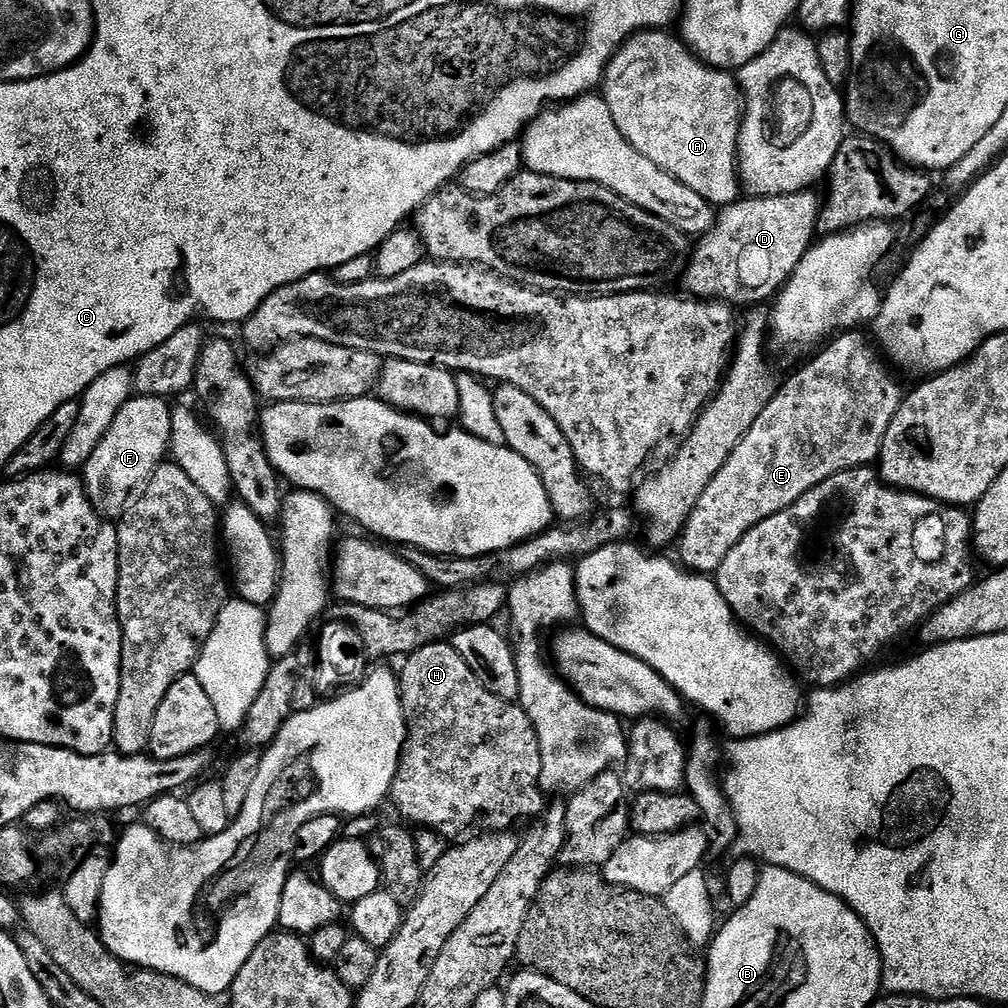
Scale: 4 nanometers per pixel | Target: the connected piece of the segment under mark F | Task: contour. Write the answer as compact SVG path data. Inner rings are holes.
M133 395L118 410L110 430L98 442L98 450L82 469L88 501L105 518L119 518L128 511L134 497L147 484L159 464L165 463L172 443L173 405L162 396Z

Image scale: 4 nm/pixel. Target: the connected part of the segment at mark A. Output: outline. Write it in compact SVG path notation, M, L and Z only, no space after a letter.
M668 30L635 32L610 58L604 71L602 95L610 106L614 126L638 150L666 174L678 178L690 190L702 194L713 206L735 204L742 196L740 166L736 158L740 121L744 118L744 98L739 79L731 71L705 64L679 35Z

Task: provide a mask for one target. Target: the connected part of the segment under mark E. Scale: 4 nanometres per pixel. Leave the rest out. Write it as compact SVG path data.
M849 330L829 339L805 368L798 369L785 384L783 381L777 387L776 397L762 414L758 414L758 422L750 426L746 437L726 460L726 465L706 486L705 493L684 524L676 550L680 554L679 563L687 571L707 576L714 574L730 550L751 528L758 526L758 522L786 510L798 502L802 494L826 482L826 478L851 468L872 466L879 461L886 430L890 430L890 422L894 422L894 414L898 414L905 393L900 392L899 382L892 377L889 361L862 333Z

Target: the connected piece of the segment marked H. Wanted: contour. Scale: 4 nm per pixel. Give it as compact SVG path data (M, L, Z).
M451 642L424 645L408 654L404 662L398 668L398 679L408 736L400 751L390 793L391 803L396 803L400 811L399 819L429 828L445 838L463 837L463 832L479 820L488 830L508 830L519 820L535 821L546 807L546 796L540 786L542 750L538 746L538 734L519 703L490 694L474 678L474 670L462 662Z

